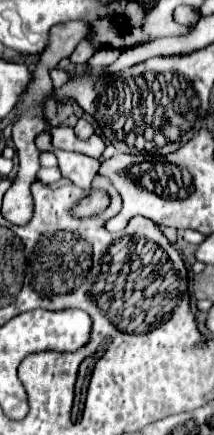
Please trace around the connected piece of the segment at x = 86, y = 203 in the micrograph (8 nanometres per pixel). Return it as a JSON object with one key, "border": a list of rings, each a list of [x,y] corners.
{"border":[[[94,191],[90,197],[86,197],[76,209],[78,209],[78,213],[80,215],[94,215],[94,213],[98,213],[98,211],[102,211],[102,209],[106,209],[108,207],[108,195],[106,193],[102,193],[102,191]]]}

